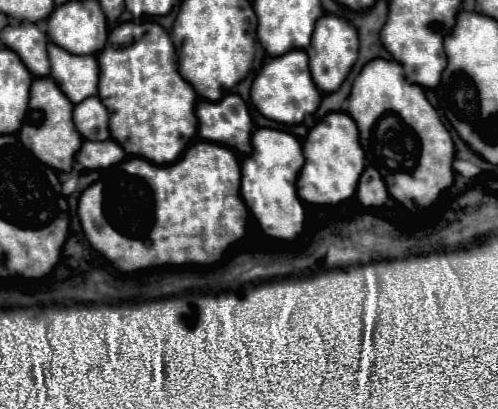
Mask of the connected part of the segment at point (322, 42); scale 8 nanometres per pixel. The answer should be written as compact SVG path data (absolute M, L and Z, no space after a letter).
M322 15L314 27L314 37L306 53L310 57L310 73L314 77L314 83L322 93L332 93L346 79L358 57L358 31L346 19L340 19L336 15Z

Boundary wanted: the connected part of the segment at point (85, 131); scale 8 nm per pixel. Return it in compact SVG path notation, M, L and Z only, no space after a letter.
M88 97L86 101L74 105L74 125L84 139L106 141L108 131L108 111L98 97Z

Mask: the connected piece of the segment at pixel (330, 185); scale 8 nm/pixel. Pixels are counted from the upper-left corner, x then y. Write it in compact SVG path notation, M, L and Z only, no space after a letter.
M328 113L304 141L306 163L298 177L298 195L314 205L336 205L354 195L364 169L364 151L358 141L358 127L348 113Z

